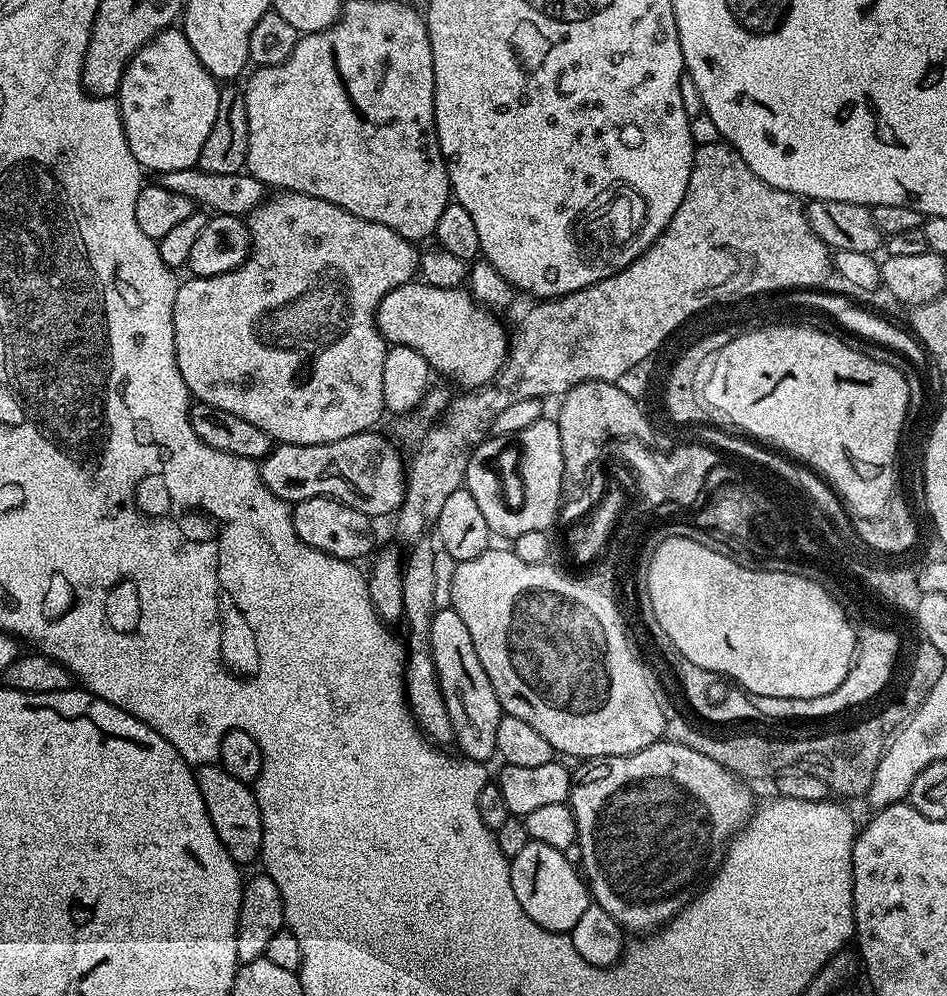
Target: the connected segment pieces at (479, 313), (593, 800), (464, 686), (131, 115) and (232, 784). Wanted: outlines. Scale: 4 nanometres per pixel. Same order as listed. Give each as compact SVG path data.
M409 282L390 290L376 311L376 325L389 345L410 346L428 360L433 373L449 376L464 390L491 385L508 356L509 333L493 314L463 287L442 290L423 282Z
M672 738L661 739L659 742L646 746L642 751L629 756L588 758L581 764L584 765L578 770L575 769L572 777L570 807L576 823L576 843L578 853L580 852L578 864L582 869L582 875L587 883L591 899L598 906L602 906L602 910L610 913L618 921L620 927L629 933L655 933L661 926L667 925L669 920L678 916L687 904L691 904L701 885L720 869L720 863L724 861L724 853L728 850L728 843L744 827L748 817L753 815L752 794L744 785L747 783L741 777L722 766L718 766L718 762L714 762L714 758L706 758L706 754L698 754L698 750Z
M452 607L436 608L432 613L428 641L442 698L446 702L446 714L450 714L455 745L460 746L467 759L488 762L496 756L502 709L494 694L494 686L490 686L490 678L486 678L486 670L482 670L482 662L478 662L474 642L470 642L470 630L466 630L466 622L462 622Z
M173 26L159 32L149 44L143 44L132 56L132 61L120 79L118 103L120 117L130 146L130 154L140 164L141 169L148 168L153 174L170 170L186 170L199 165L202 146L210 130L214 130L214 117L218 114L218 98L221 85L209 74L206 66L194 54L190 42L179 27Z
M216 762L197 767L195 774L202 802L206 802L206 814L210 814L210 822L214 822L214 830L218 838L222 838L222 846L226 846L226 854L230 854L230 858L238 866L245 866L252 859L255 861L260 854L264 833L255 791L234 778L234 774L226 774L226 770Z

